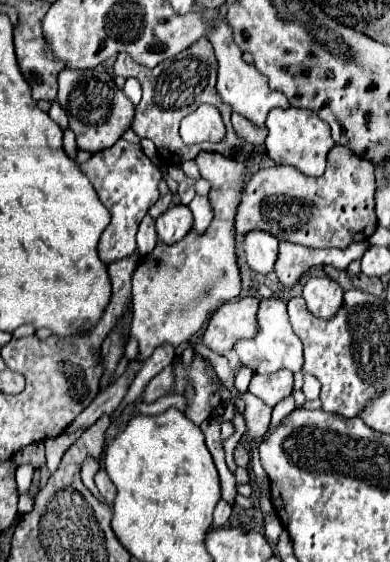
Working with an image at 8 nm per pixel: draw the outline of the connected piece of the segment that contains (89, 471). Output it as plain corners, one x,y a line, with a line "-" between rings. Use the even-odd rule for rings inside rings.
85,460
83,462
83,470
81,470
81,478
83,478
83,484
93,492
93,495
101,502
104,503
104,498
100,495
95,482
93,482
93,476
97,474
99,470
99,462
97,460

